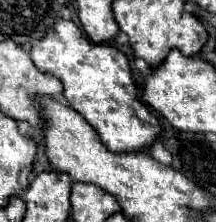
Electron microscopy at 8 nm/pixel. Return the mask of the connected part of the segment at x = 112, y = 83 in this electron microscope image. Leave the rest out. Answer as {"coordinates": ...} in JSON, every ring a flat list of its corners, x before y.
{"coordinates":[[55,20,43,38,33,44,29,54,41,72,49,72,63,82,63,100,95,128,111,152,143,150,161,132,157,118,137,98,137,86,125,54,113,46,87,40,73,20]]}

